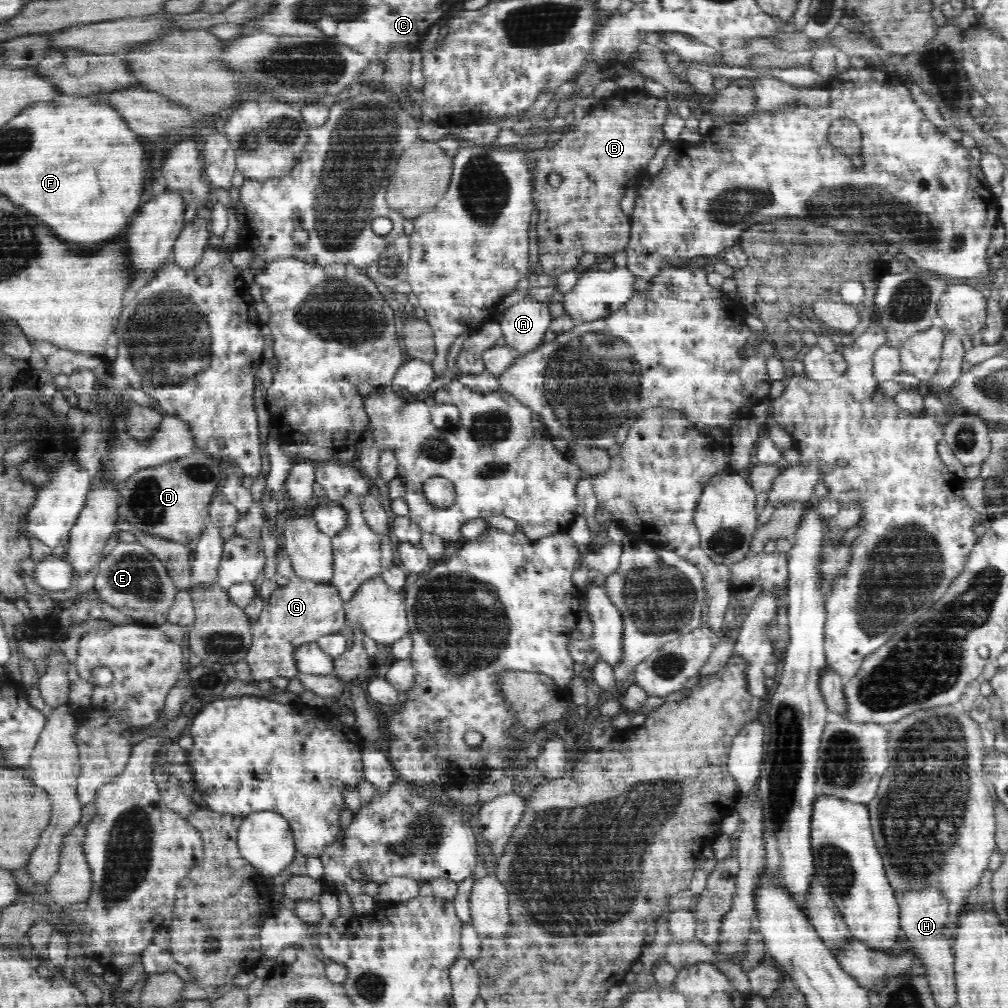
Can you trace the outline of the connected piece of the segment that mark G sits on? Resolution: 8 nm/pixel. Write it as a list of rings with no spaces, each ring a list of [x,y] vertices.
[[[294,575],[286,586],[279,585],[252,625],[253,639],[244,661],[250,667],[254,682],[263,686],[276,676],[296,677],[299,671],[294,666],[294,650],[340,632],[346,626],[345,606],[346,602],[332,584],[313,582]]]

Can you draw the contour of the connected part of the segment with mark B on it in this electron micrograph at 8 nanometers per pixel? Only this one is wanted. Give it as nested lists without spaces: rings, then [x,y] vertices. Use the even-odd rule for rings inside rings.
[[[650,96],[648,112],[642,104],[638,108],[618,106],[618,108],[600,108],[586,113],[576,124],[576,130],[565,132],[566,136],[558,140],[556,146],[530,150],[525,162],[536,162],[534,176],[533,204],[538,208],[536,220],[539,264],[548,276],[556,277],[563,272],[574,270],[585,252],[593,252],[600,258],[607,258],[613,252],[624,251],[630,240],[631,221],[620,208],[620,201],[629,188],[633,188],[641,170],[645,170],[656,150],[664,142],[662,118],[666,118],[664,102]],[[552,172],[560,174],[560,186],[552,186],[549,176]]]

